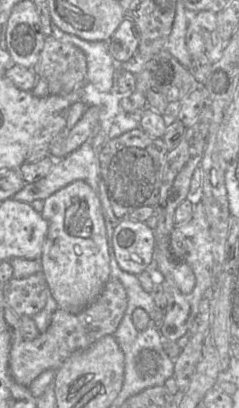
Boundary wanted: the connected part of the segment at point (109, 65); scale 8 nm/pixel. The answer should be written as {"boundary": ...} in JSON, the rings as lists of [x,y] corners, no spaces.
{"boundary":[[[51,24],[51,35],[59,41],[78,46],[85,54],[87,81],[100,92],[109,92],[113,86],[116,62],[108,52],[106,41],[87,41],[66,33]]]}

